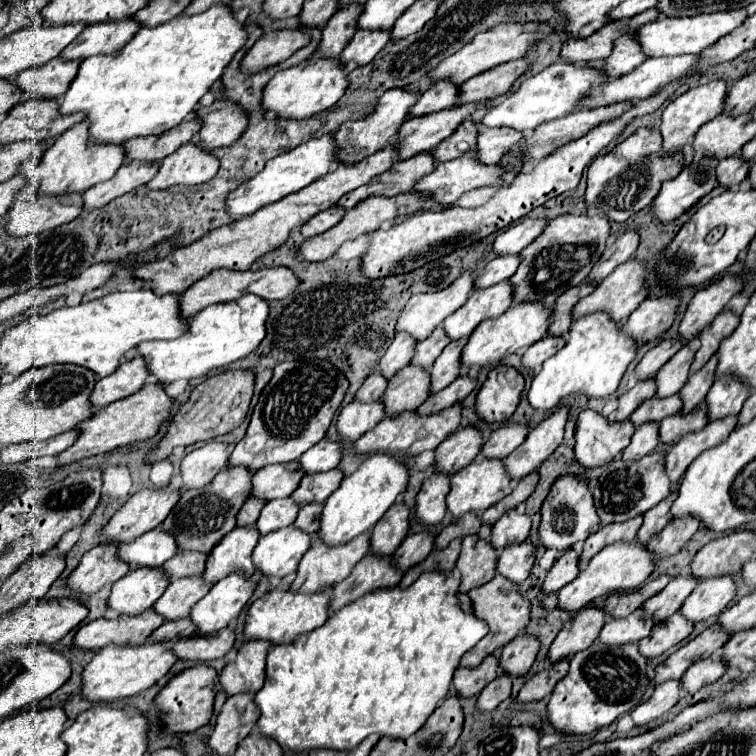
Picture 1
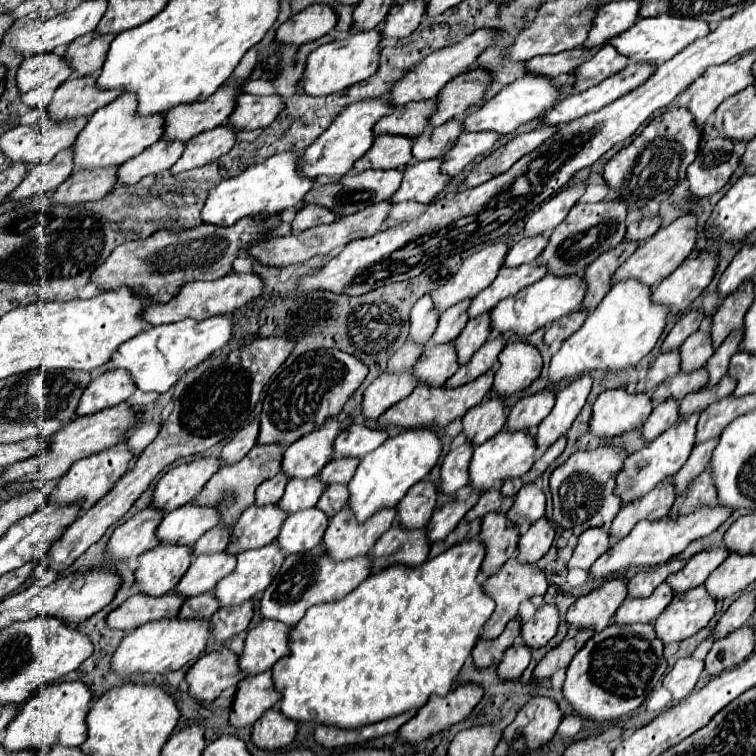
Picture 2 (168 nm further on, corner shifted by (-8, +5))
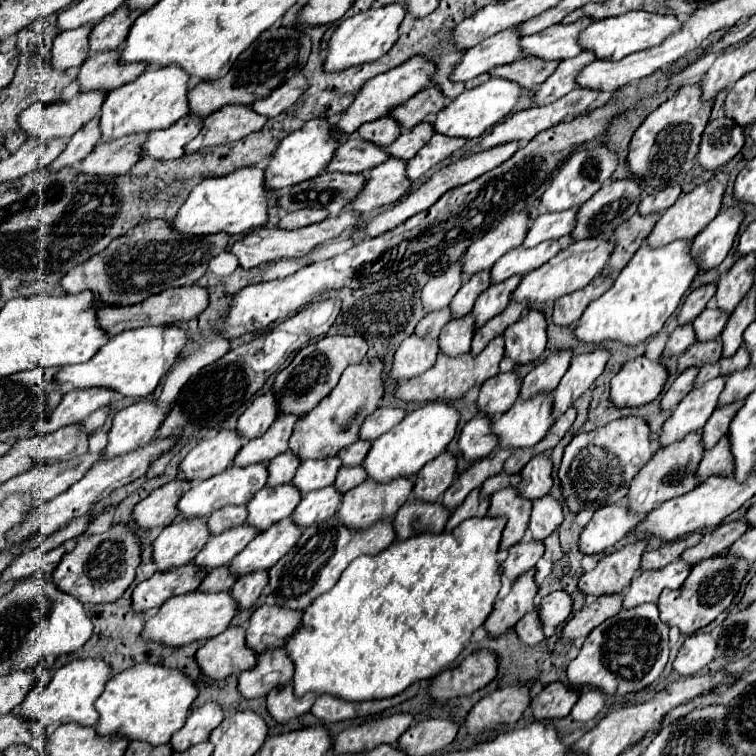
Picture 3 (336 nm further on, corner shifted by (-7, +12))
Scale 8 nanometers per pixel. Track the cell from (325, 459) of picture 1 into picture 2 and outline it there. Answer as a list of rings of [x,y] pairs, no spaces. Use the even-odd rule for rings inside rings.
[[[350,425],[336,437],[334,453],[336,459],[340,457],[358,457],[362,459],[376,447],[380,447],[388,439],[388,431],[382,427],[366,427],[366,425]]]

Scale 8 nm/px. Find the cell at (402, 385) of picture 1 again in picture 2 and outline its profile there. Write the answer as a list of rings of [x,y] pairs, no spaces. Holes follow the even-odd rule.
[[[450,341],[442,345],[428,345],[418,359],[414,373],[420,383],[444,385],[458,371],[458,367],[460,363],[454,349],[454,341]]]

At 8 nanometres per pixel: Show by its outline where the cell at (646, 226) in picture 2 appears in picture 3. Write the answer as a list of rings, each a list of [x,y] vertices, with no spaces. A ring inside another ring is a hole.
[[[673,186],[673,188],[665,188],[665,190],[659,190],[651,196],[647,196],[641,204],[639,204],[639,214],[641,216],[647,216],[647,214],[661,214],[665,212],[669,206],[675,204],[675,200],[679,198],[681,194],[681,188],[679,186]]]

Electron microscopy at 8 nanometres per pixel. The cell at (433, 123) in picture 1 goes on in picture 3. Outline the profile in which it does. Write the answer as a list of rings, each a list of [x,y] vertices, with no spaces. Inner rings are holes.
[[[353,132],[347,142],[339,146],[339,152],[331,160],[327,170],[361,174],[375,168],[377,164],[383,164],[385,160],[389,160],[389,152],[385,148],[371,144],[369,140],[363,140],[357,132]]]

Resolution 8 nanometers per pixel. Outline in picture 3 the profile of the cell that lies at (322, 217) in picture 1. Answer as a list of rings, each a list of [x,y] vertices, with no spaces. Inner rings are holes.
[[[303,208],[303,210],[295,210],[295,212],[289,212],[287,216],[283,216],[279,220],[279,228],[283,230],[295,230],[295,228],[303,228],[303,226],[309,226],[313,222],[321,222],[329,216],[327,210],[323,208]]]

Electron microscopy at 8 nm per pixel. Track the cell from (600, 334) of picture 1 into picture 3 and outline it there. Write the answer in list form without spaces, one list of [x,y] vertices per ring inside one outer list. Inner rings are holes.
[[[675,240],[663,248],[649,248],[643,244],[629,264],[619,272],[613,286],[595,302],[587,306],[575,328],[575,340],[583,344],[601,344],[615,340],[627,346],[645,342],[657,334],[665,320],[677,310],[683,294],[697,274],[697,264],[689,256],[691,242]]]

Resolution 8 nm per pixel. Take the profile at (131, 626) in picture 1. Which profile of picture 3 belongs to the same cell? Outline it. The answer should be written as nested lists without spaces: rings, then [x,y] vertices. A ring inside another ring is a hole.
[[[191,564],[171,570],[171,572],[155,572],[149,580],[141,582],[131,596],[131,608],[141,614],[141,612],[153,612],[157,610],[165,600],[171,596],[187,594],[191,590],[197,590],[201,580],[205,578],[205,572],[195,572]]]

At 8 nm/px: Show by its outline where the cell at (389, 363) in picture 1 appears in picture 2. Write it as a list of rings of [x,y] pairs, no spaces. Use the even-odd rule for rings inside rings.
[[[426,293],[414,303],[414,307],[410,311],[410,341],[426,345],[430,341],[436,325],[438,325],[436,307],[432,303],[430,293]]]

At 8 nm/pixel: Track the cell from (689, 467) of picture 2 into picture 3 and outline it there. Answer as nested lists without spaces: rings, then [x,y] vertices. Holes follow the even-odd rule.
[[[735,402],[735,404],[729,404],[729,406],[723,406],[723,408],[717,408],[711,418],[707,420],[707,424],[703,426],[703,436],[701,436],[701,444],[705,450],[711,450],[727,432],[735,412],[741,408],[743,402]]]

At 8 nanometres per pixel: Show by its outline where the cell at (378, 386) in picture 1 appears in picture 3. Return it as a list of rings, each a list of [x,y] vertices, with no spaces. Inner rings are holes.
[[[443,308],[443,310],[439,310],[439,312],[431,312],[431,314],[427,314],[427,316],[415,326],[415,332],[413,332],[413,334],[437,338],[439,332],[441,332],[441,328],[443,328],[443,324],[445,324],[447,320],[451,320],[449,308]]]

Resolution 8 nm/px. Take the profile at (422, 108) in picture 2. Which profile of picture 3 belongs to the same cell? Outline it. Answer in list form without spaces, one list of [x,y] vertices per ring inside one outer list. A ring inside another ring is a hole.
[[[391,116],[367,122],[359,128],[359,136],[363,136],[365,140],[375,142],[379,146],[389,146],[399,134],[401,134],[399,122],[395,122]]]

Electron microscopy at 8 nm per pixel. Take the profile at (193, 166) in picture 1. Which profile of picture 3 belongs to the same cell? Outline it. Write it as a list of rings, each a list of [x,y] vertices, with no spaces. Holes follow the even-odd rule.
[[[237,104],[223,106],[221,110],[217,110],[205,118],[205,122],[203,122],[205,126],[197,134],[197,138],[193,138],[185,146],[185,156],[193,154],[201,148],[207,148],[207,146],[235,142],[251,132],[261,130],[265,122],[267,122],[267,118],[255,114],[251,110],[251,106],[237,106]]]

